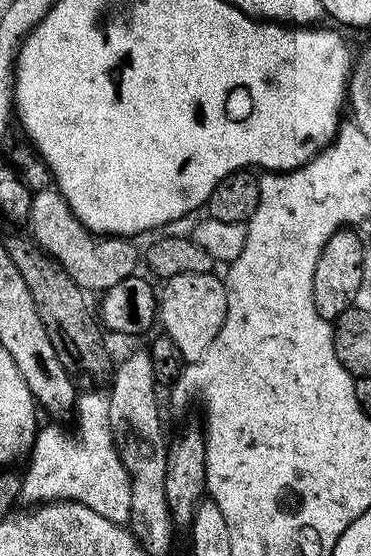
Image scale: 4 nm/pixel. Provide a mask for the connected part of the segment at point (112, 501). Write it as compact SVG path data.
M97 392L91 393L90 396L82 395L75 405L76 416L77 436L72 436L61 428L42 427L38 431L31 449L31 459L28 461L29 469L24 469L23 472L20 499L30 500L28 503L33 506L58 500L74 500L83 506L91 506L95 514L103 514L103 518L111 522L128 525L131 514L131 482L117 447L113 444L113 431L109 429L108 399Z

